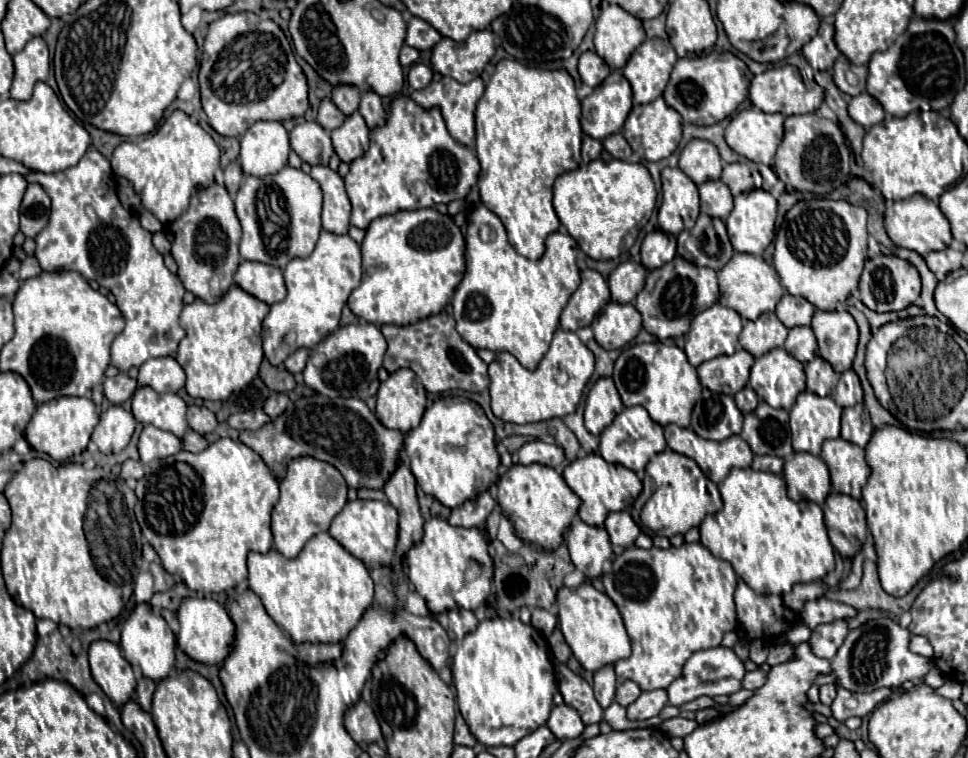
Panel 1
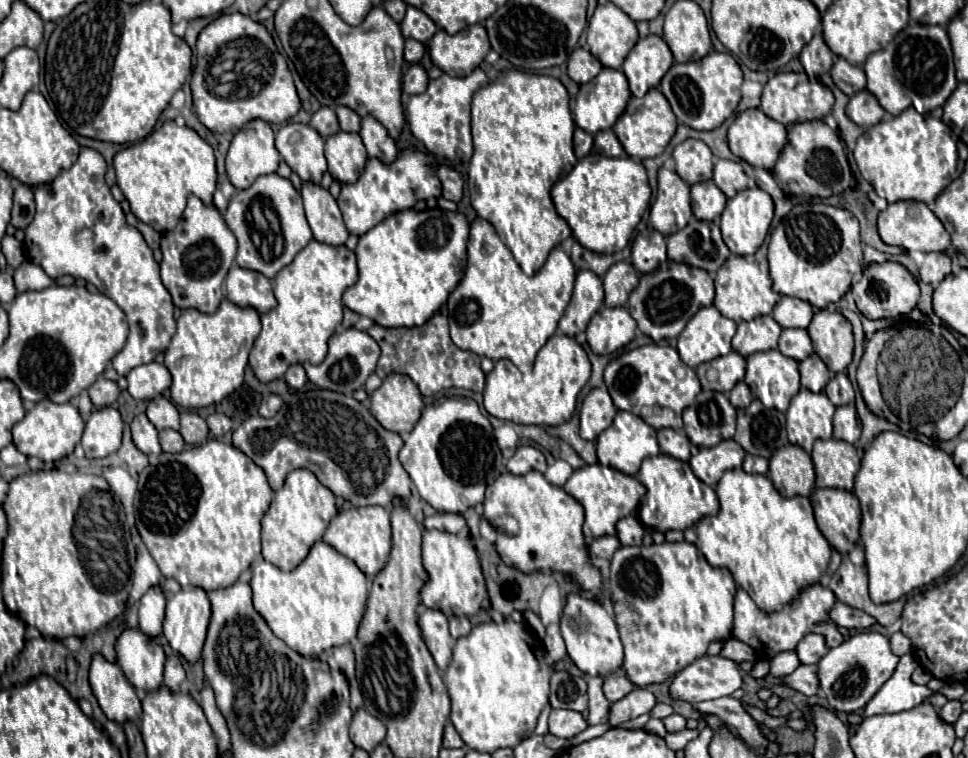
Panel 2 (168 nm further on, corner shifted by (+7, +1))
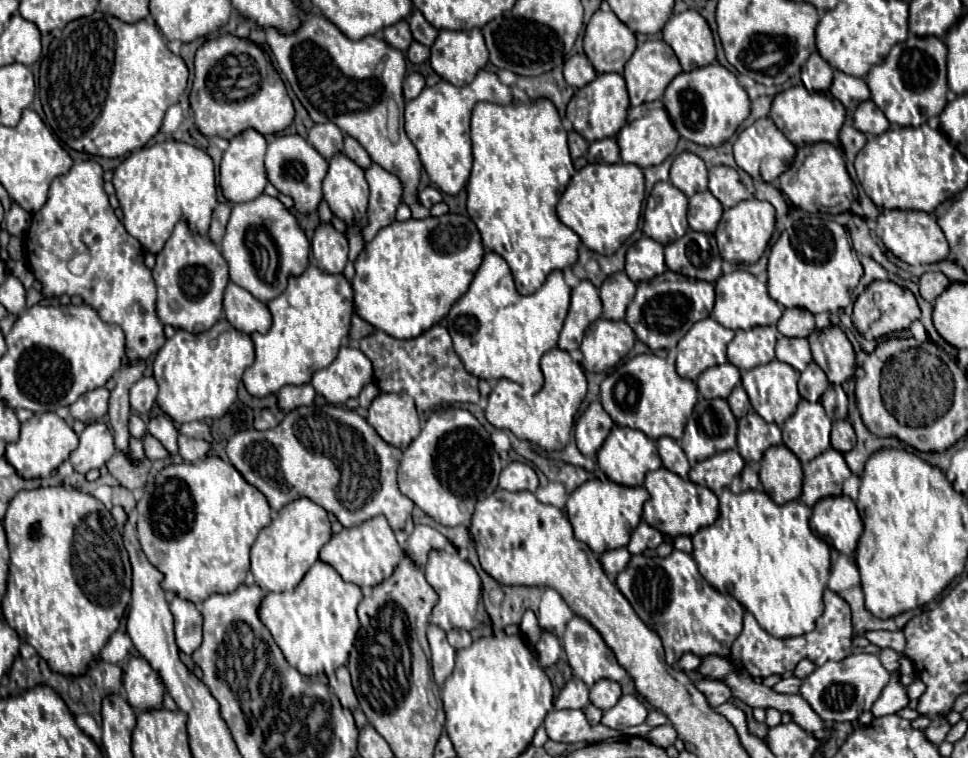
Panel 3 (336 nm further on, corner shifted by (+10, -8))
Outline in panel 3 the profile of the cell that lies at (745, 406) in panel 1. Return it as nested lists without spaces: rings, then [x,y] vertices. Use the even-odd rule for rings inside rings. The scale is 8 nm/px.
[[[737,385],[737,387],[733,389],[733,393],[729,395],[727,403],[729,403],[729,407],[731,407],[731,411],[733,411],[733,415],[735,415],[737,419],[739,419],[739,417],[745,417],[745,415],[749,413],[749,409],[751,409],[749,397],[747,397],[747,393],[745,393],[745,389],[743,389],[741,385]]]

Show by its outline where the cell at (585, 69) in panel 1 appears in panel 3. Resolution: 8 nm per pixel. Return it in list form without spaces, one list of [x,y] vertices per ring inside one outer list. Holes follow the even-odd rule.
[[[573,55],[565,61],[565,69],[563,69],[563,75],[565,75],[565,81],[579,89],[583,85],[587,85],[589,81],[593,81],[597,77],[593,65],[589,63],[589,59],[585,55]]]

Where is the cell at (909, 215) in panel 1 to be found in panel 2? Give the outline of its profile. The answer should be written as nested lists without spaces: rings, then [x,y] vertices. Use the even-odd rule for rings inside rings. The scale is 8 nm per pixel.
[[[900,200],[888,204],[888,208],[878,216],[878,232],[886,244],[900,246],[906,250],[944,252],[950,246],[950,234],[938,220],[938,216],[924,202],[914,202],[914,200]]]

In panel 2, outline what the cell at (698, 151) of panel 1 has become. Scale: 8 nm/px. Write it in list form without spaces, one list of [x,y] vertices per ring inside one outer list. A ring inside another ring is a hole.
[[[684,140],[674,148],[672,154],[676,162],[676,174],[688,182],[704,182],[712,178],[712,152],[702,140]]]

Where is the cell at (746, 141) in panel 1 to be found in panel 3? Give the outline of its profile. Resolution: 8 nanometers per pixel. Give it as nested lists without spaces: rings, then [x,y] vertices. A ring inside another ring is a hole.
[[[769,117],[757,119],[751,127],[741,131],[733,145],[733,155],[737,165],[743,171],[747,171],[755,181],[767,181],[767,183],[775,181],[781,173],[785,173],[785,169],[789,169],[789,161],[793,161],[795,153],[797,147],[777,129],[777,125],[773,125]]]

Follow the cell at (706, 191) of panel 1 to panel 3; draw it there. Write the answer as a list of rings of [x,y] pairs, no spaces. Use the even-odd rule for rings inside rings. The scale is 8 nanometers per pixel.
[[[709,191],[695,193],[693,197],[689,197],[689,227],[693,231],[713,233],[721,219],[721,213],[721,203]]]

